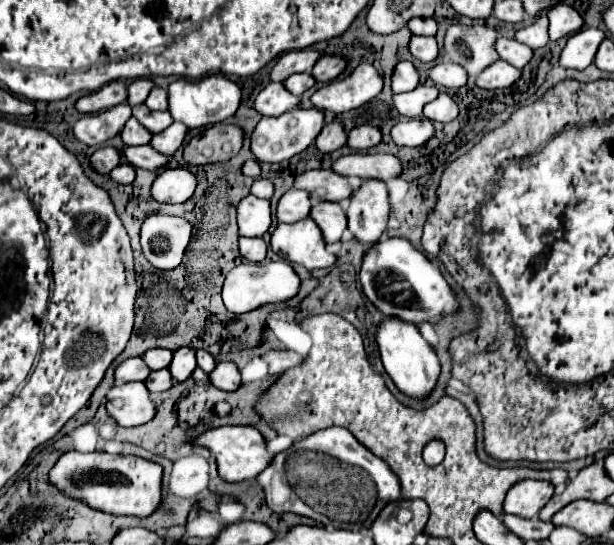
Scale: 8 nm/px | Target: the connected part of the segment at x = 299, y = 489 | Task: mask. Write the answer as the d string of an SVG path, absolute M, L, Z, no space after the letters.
M327 427L295 441L287 451L273 457L271 465L257 475L257 483L275 513L289 511L339 529L369 527L381 507L401 497L389 465L363 447L345 427Z

